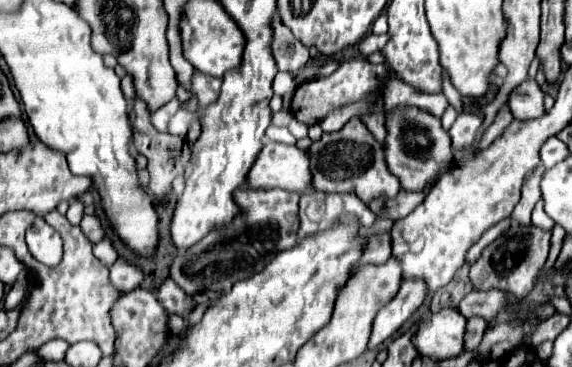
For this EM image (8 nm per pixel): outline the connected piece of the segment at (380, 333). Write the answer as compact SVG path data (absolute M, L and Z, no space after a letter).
M403 279L399 293L375 317L369 349L375 349L385 339L389 339L421 307L425 297L427 297L427 285L423 285L423 281Z

